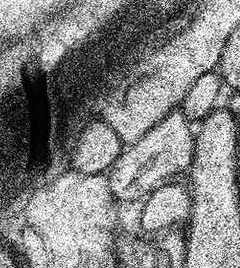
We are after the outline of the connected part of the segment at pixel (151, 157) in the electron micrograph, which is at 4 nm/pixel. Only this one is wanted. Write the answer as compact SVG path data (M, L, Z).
M178 109L165 116L165 120L161 120L153 128L149 128L145 136L140 136L137 141L124 145L111 170L106 173L109 192L113 192L116 202L142 203L157 188L186 175L193 164L195 131L193 123L183 115L182 109Z

